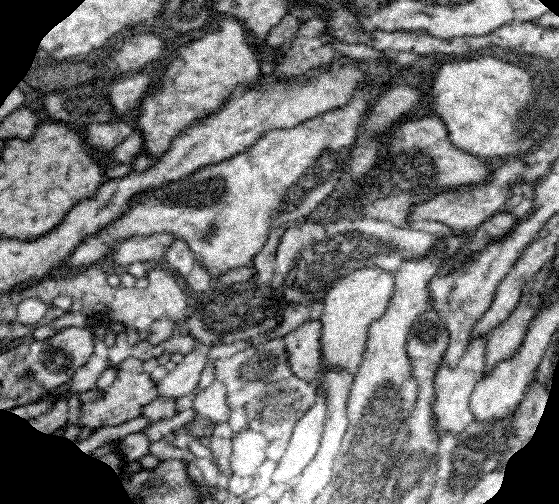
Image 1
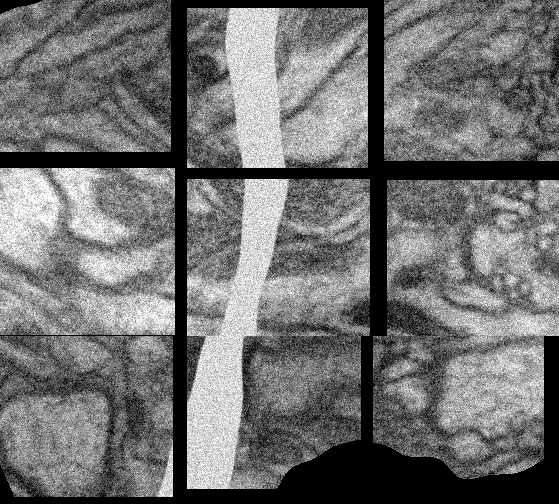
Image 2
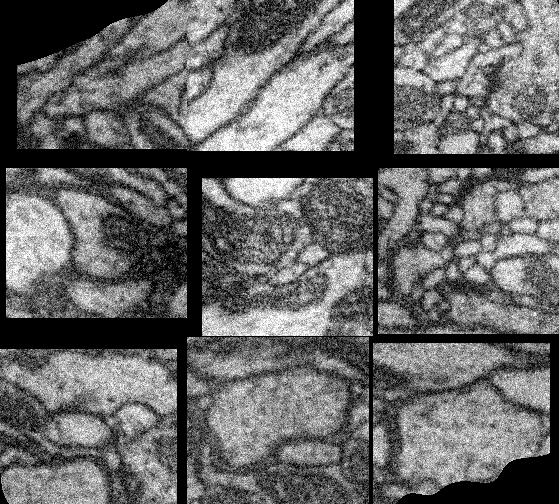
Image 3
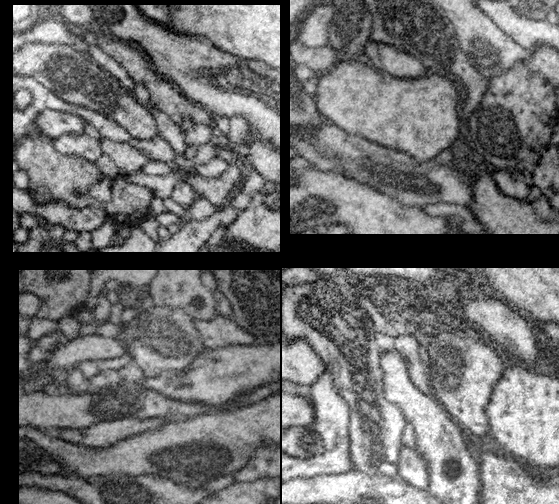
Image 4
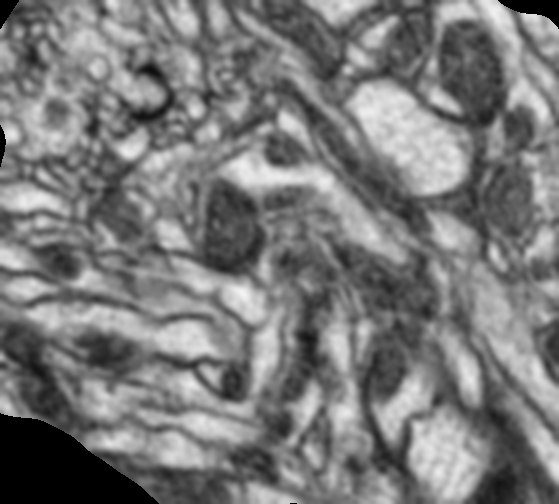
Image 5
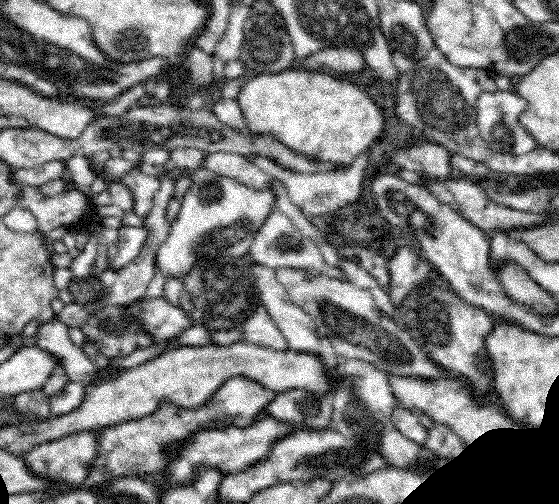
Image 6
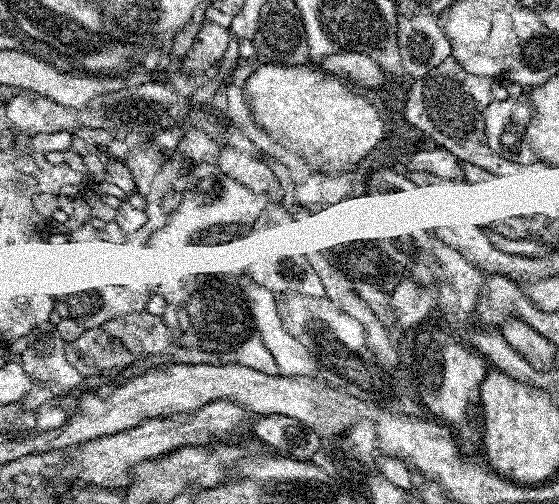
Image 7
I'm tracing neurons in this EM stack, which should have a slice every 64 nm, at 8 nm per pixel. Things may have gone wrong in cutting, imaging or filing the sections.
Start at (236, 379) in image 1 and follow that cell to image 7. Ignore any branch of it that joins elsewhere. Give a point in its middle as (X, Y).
(130, 218)

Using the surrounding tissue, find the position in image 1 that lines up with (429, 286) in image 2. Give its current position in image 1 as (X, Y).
(191, 234)

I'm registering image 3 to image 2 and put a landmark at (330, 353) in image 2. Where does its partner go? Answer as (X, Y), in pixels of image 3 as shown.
(290, 409)

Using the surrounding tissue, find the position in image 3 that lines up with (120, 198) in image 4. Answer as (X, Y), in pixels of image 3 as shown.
(489, 203)

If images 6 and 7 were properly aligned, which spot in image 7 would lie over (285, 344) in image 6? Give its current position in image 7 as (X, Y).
(279, 372)

